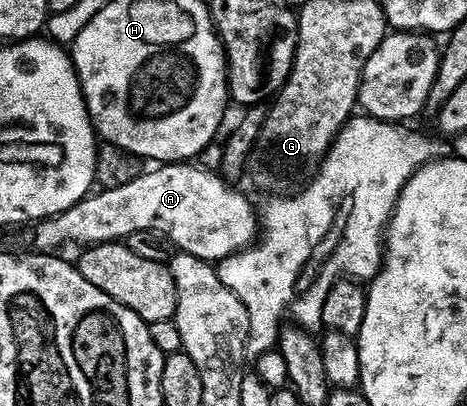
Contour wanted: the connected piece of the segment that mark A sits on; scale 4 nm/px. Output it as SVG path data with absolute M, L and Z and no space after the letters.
M162 164L150 169L154 170L139 173L136 180L120 184L120 188L99 189L64 213L33 223L27 229L27 247L40 254L54 254L65 242L85 248L151 230L167 238L181 253L214 264L255 241L260 230L256 210L254 214L249 200L237 194L221 173L201 170L196 164Z

